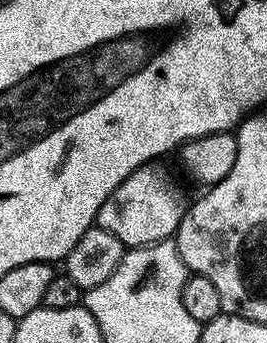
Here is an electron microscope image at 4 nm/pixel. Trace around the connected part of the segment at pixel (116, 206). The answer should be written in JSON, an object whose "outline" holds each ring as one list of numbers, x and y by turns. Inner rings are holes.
{"outline":[[155,165,133,171,103,201,95,225,115,235,126,248,145,247,172,238,189,204,180,187]]}

